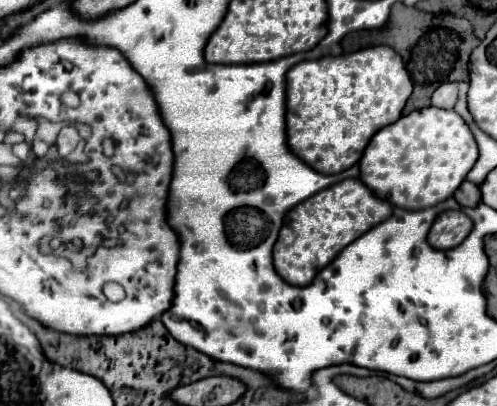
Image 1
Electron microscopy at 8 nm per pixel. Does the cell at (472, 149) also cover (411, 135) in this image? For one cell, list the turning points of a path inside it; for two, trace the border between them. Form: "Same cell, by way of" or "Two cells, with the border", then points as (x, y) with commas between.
Same cell, by way of (460, 141), (447, 135), (435, 125), (417, 124)

